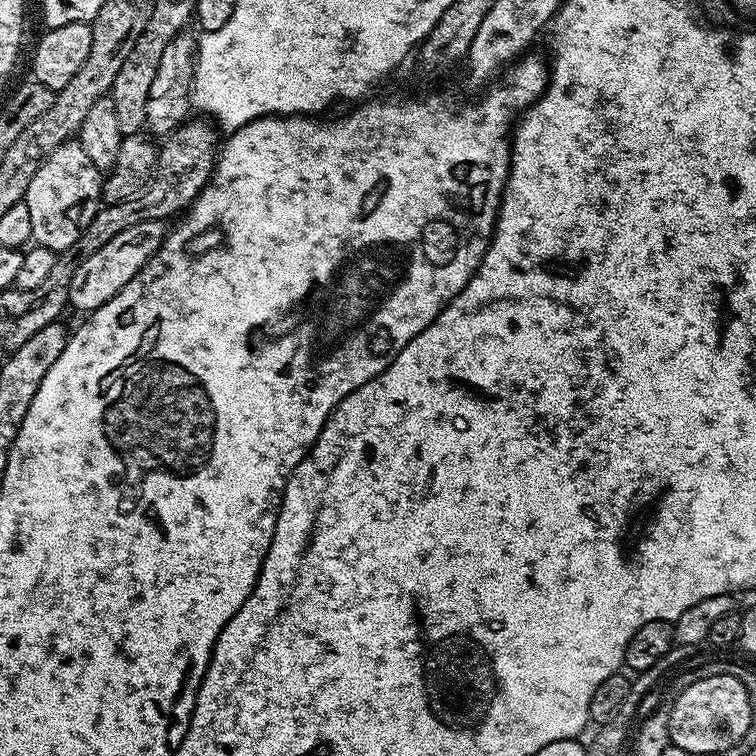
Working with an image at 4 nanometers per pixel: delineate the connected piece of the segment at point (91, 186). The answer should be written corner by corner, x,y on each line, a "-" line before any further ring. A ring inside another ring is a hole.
79,139
67,140
42,166
38,166
38,174
30,178
30,186
22,201
22,208
28,211
28,228
37,245
48,248
57,254
64,252
78,238
82,238
82,230
90,226
90,218
102,206
102,169
94,166
90,154
86,154

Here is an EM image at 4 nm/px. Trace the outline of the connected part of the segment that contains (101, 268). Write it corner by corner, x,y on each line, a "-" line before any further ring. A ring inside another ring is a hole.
151,220
150,222
138,222
137,225
122,230
117,237
110,238
110,241
106,242
97,253
80,263
78,270
74,272
68,295
69,307
80,311
80,314
87,314
97,309
98,306
105,305
114,294
118,294
118,291
130,282
131,278
134,278
134,274
149,261
154,253
159,252
167,233
163,221

